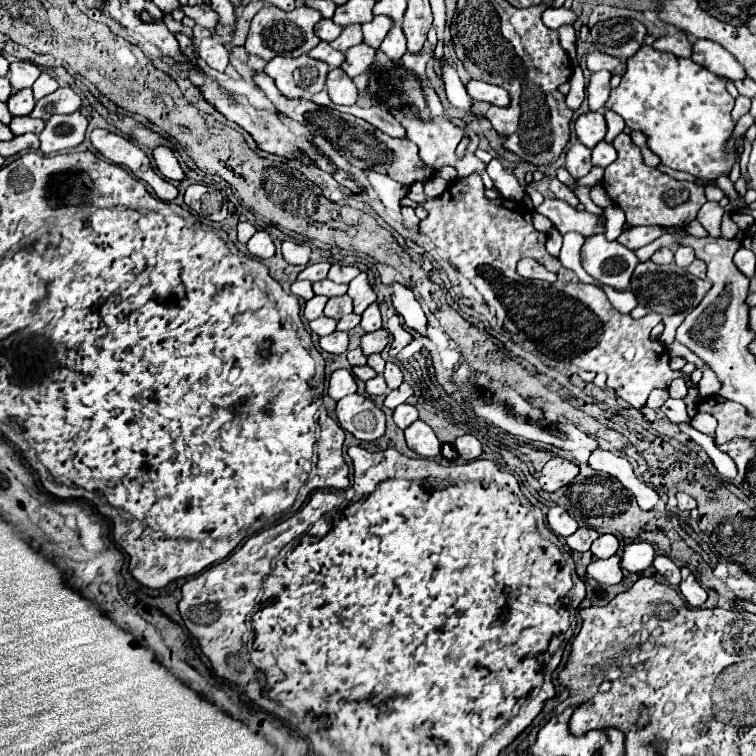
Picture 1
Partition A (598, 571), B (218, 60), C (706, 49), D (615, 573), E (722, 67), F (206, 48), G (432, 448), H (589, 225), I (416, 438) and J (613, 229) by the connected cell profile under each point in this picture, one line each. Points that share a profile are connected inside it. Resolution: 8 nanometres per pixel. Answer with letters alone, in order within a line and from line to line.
A D
B F
C E
G I
H
J

